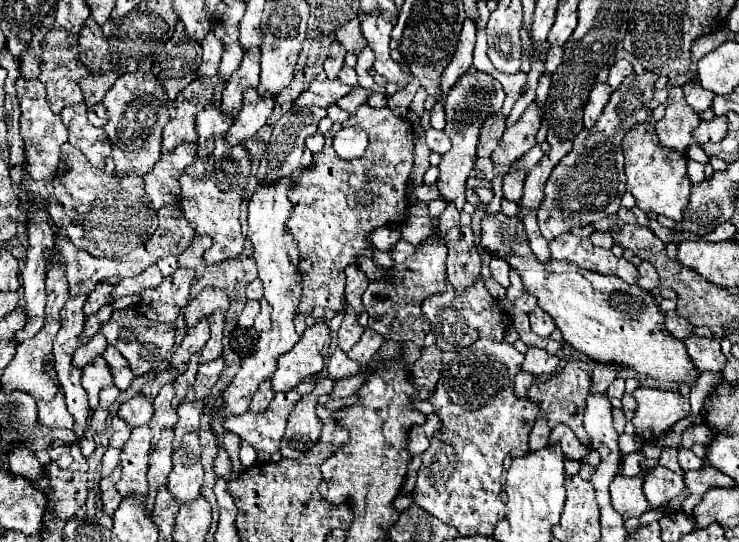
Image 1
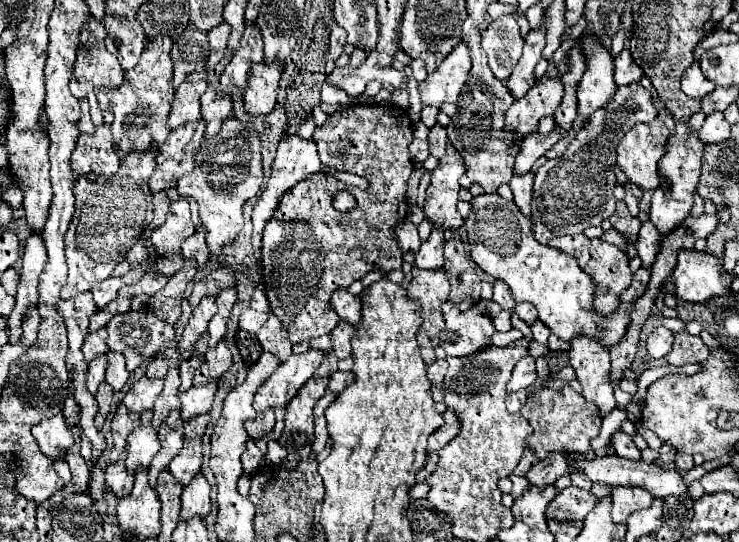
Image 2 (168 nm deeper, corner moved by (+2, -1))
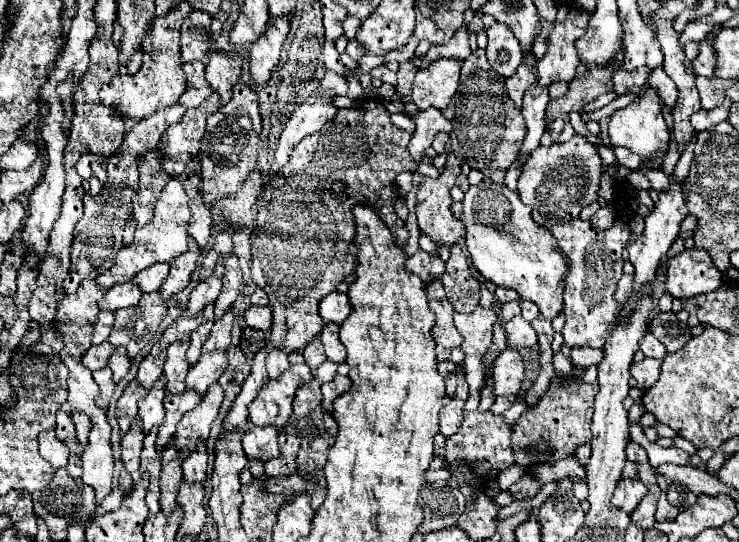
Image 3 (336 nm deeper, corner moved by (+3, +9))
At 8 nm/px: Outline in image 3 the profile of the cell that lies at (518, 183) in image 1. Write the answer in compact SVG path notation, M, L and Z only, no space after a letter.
M592 68L592 72L586 72L582 78L574 78L570 82L570 90L564 98L552 100L546 108L546 116L550 120L564 118L568 112L584 112L586 104L596 100L600 94L610 92L612 88L612 72L608 68Z

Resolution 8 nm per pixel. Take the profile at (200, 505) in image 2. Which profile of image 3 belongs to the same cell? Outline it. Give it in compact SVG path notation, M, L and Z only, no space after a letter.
M198 444L194 448L194 452L182 460L182 468L184 468L184 482L186 484L204 482L208 478L208 474L206 474L206 468L208 468L206 444Z

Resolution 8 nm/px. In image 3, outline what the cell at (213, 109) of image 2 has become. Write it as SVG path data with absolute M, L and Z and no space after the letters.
M214 52L208 60L206 66L206 82L210 88L220 96L220 104L224 106L232 98L232 88L240 78L242 70L242 56L238 54L224 54L224 52Z

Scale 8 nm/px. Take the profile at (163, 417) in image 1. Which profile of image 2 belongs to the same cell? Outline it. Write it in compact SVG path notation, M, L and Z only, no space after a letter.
M171 366L171 368L167 370L167 374L165 374L165 388L163 388L163 392L157 396L155 406L153 406L153 412L155 412L155 416L153 416L153 426L155 426L155 428L161 426L161 422L169 416L169 412L171 412L173 408L179 408L179 406L181 406L181 402L179 402L179 398L177 398L177 394L179 394L179 384L181 384L181 380L179 380L179 366Z

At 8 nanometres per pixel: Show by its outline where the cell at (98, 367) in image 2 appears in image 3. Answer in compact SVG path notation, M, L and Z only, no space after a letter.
M104 342L104 344L100 344L100 346L90 346L90 350L84 354L82 362L86 364L86 368L88 368L90 372L100 370L100 368L106 368L106 362L108 362L108 358L112 356L114 350L116 350L116 348L114 348L110 342Z

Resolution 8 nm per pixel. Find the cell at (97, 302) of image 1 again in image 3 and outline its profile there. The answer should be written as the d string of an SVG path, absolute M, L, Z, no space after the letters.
M172 178L164 192L160 194L156 206L154 206L154 218L148 226L138 228L134 242L130 246L124 246L118 254L114 265L102 274L99 274L95 280L103 288L109 289L115 284L129 282L144 268L150 268L156 262L172 262L176 256L188 250L188 220L190 220L190 208L188 208L188 196L180 184L180 180Z

